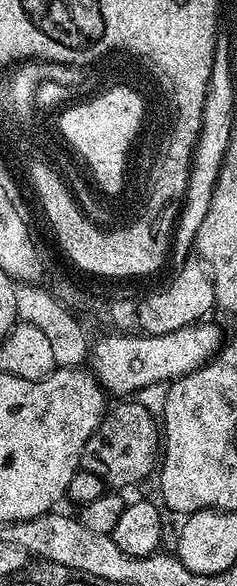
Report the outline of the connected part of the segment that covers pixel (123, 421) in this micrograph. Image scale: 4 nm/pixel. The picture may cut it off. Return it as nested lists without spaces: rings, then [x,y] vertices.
[[[120,401],[116,408],[109,410],[104,420],[94,429],[90,441],[84,446],[82,460],[83,470],[97,474],[102,482],[112,489],[124,489],[131,483],[140,483],[148,474],[155,472],[158,467],[158,452],[162,447],[162,431],[158,426],[157,416],[150,414],[142,404],[137,401]]]

